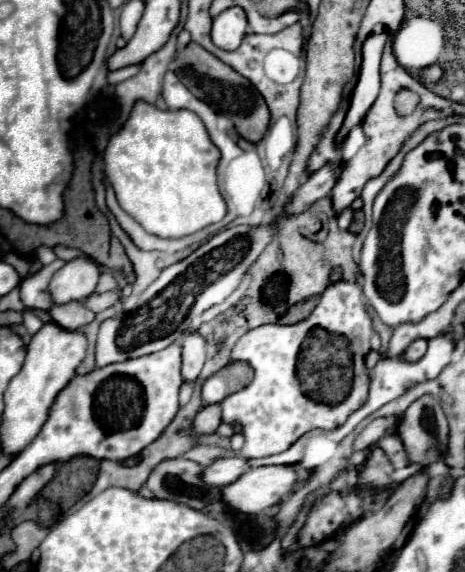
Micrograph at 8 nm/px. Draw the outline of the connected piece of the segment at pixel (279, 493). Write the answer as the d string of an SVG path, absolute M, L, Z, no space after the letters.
M262 466L248 470L240 482L224 486L224 498L244 514L258 514L280 504L298 484L300 476L292 466Z

